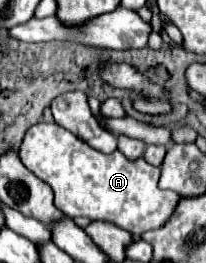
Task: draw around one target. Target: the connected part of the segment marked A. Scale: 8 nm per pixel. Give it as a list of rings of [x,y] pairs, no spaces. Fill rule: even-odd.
[[[55,122],[35,124],[27,130],[21,144],[21,160],[37,178],[53,188],[55,206],[65,216],[107,220],[131,234],[161,228],[179,200],[175,192],[159,190],[159,168],[147,164],[143,158],[125,160],[117,150],[103,154]]]

